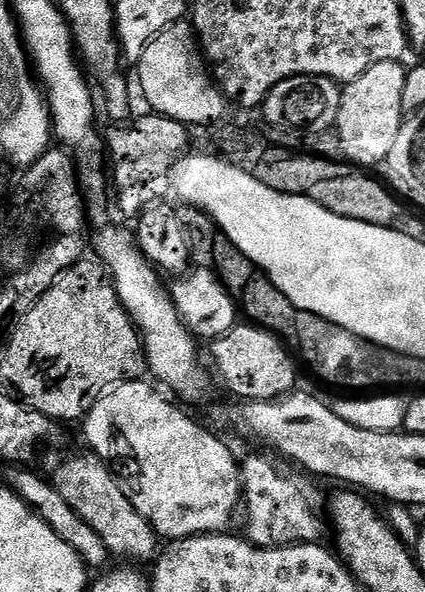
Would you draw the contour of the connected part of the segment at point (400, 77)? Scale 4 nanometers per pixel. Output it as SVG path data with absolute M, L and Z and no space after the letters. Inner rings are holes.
M401 62L375 64L342 89L335 135L341 141L342 152L351 161L358 162L361 165L358 167L369 168L365 166L384 163L395 144L395 136L399 136L403 121L403 84L407 73L403 67Z

